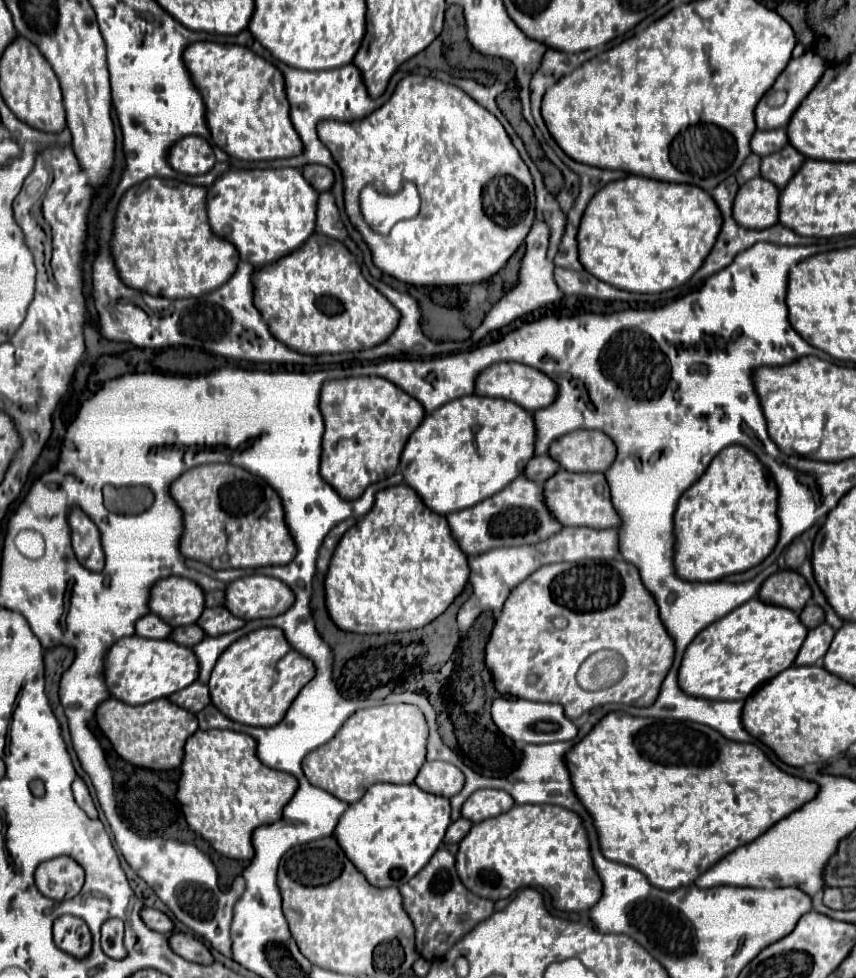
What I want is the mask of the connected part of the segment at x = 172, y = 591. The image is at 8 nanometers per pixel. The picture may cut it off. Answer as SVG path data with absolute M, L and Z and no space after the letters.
M184 577L162 579L152 587L150 609L172 627L194 625L204 609L204 591Z

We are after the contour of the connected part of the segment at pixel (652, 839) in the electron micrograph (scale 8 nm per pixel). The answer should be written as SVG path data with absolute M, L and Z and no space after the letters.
M608 713L580 743L576 743L574 749L566 755L566 765L570 769L570 777L572 777L574 791L576 791L578 799L584 803L584 807L594 817L594 825L598 829L600 849L602 849L604 857L608 857L610 861L618 861L618 863L638 869L640 873L646 875L646 879L654 887L668 889L668 891L692 885L702 873L706 873L710 867L714 867L722 857L726 857L734 849L758 839L760 835L764 835L772 825L776 825L778 821L782 821L790 813L798 811L802 805L812 801L820 791L820 787L816 783L788 775L786 771L778 769L766 757L766 753L760 747L756 747L754 743L726 741L726 737L722 737L720 733L714 733L714 729L710 729L706 725L692 723L692 721L650 719L650 717L632 717L632 715L618 715L618 713Z

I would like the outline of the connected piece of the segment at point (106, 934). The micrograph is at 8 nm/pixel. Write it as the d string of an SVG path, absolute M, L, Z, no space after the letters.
M108 919L102 925L102 949L108 957L122 959L126 955L122 937L124 937L124 921L122 919Z

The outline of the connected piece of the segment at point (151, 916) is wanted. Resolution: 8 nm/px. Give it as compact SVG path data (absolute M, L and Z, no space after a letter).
M144 909L142 919L146 925L150 925L150 929L154 929L158 933L168 933L174 929L174 921L166 913L156 911L156 909Z

